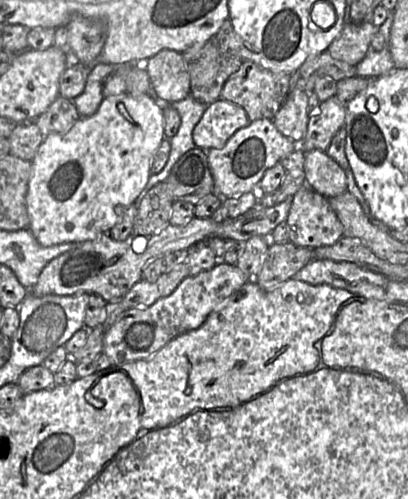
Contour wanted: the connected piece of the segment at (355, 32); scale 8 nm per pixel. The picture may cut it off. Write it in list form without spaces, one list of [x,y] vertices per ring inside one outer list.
[[[348,22],[343,26],[340,35],[330,44],[328,52],[337,60],[357,66],[370,49],[373,35],[378,27],[372,23]]]

